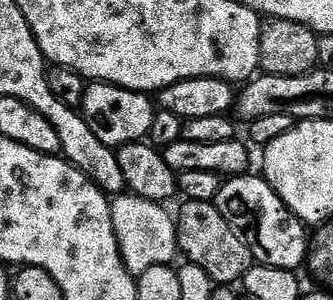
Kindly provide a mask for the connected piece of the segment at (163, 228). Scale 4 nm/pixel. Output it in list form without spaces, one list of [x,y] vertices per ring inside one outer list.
[[[118,195],[111,200],[112,223],[126,270],[135,275],[148,271],[148,267],[174,265],[179,256],[178,227],[165,204],[133,195]]]

